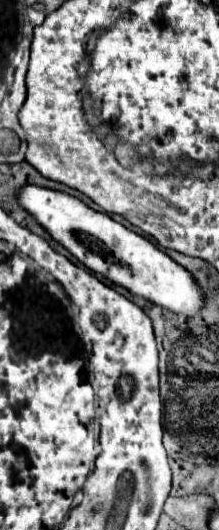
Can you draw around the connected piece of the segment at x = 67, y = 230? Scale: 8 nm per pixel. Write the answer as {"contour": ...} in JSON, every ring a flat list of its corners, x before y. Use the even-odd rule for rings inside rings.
{"contour":[[27,185,19,191,19,203,47,229,47,233,55,241,59,241,69,253,73,253,87,269,129,289,133,295,141,295,173,311,175,315,195,317,199,313,203,305,203,291,195,283,193,275,177,265,171,257,161,253,151,241,113,221,107,213,93,211,83,201,67,193,35,185]]}

